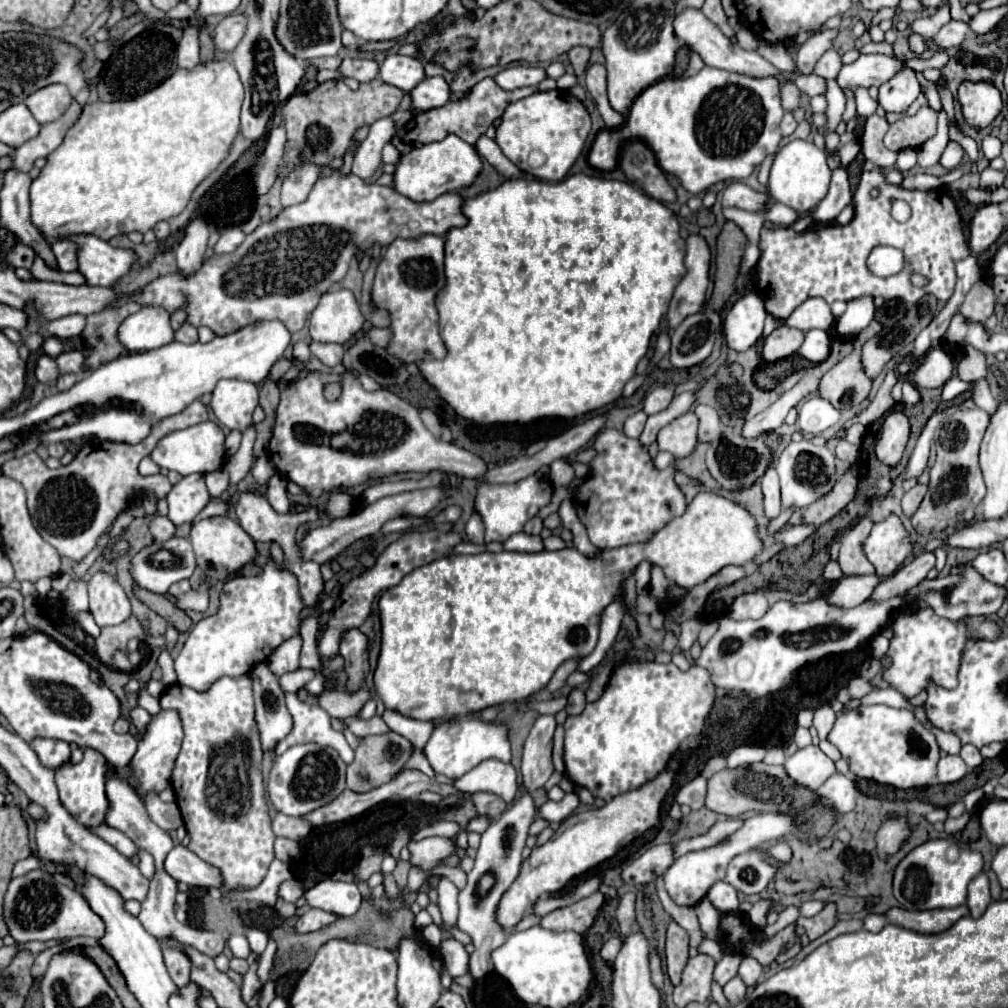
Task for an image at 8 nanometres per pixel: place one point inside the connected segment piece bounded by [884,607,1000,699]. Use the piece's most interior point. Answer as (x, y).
(924, 646)

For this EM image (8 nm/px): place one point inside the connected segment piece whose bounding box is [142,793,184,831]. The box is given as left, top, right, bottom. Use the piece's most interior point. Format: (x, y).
(167, 816)

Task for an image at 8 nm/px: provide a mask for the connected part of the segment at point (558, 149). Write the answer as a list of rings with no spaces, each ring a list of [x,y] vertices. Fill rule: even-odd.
[[[552,89],[552,91],[536,91],[530,97],[524,97],[516,103],[510,103],[502,115],[502,123],[496,127],[496,143],[500,145],[502,153],[518,169],[522,169],[542,181],[562,181],[566,177],[566,173],[570,171],[570,167],[574,165],[574,161],[578,159],[588,133],[590,133],[590,115],[588,115],[586,107],[570,91]],[[534,151],[540,151],[546,157],[546,161],[540,167],[532,167],[528,161],[530,153],[534,153]]]

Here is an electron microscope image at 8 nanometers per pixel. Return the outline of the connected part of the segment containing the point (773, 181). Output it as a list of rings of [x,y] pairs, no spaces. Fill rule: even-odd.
[[[794,139],[790,141],[774,159],[772,171],[770,171],[770,181],[768,181],[768,191],[774,197],[774,201],[780,201],[800,215],[812,211],[828,193],[830,185],[830,167],[828,167],[828,155],[818,149],[812,141],[802,141]]]

